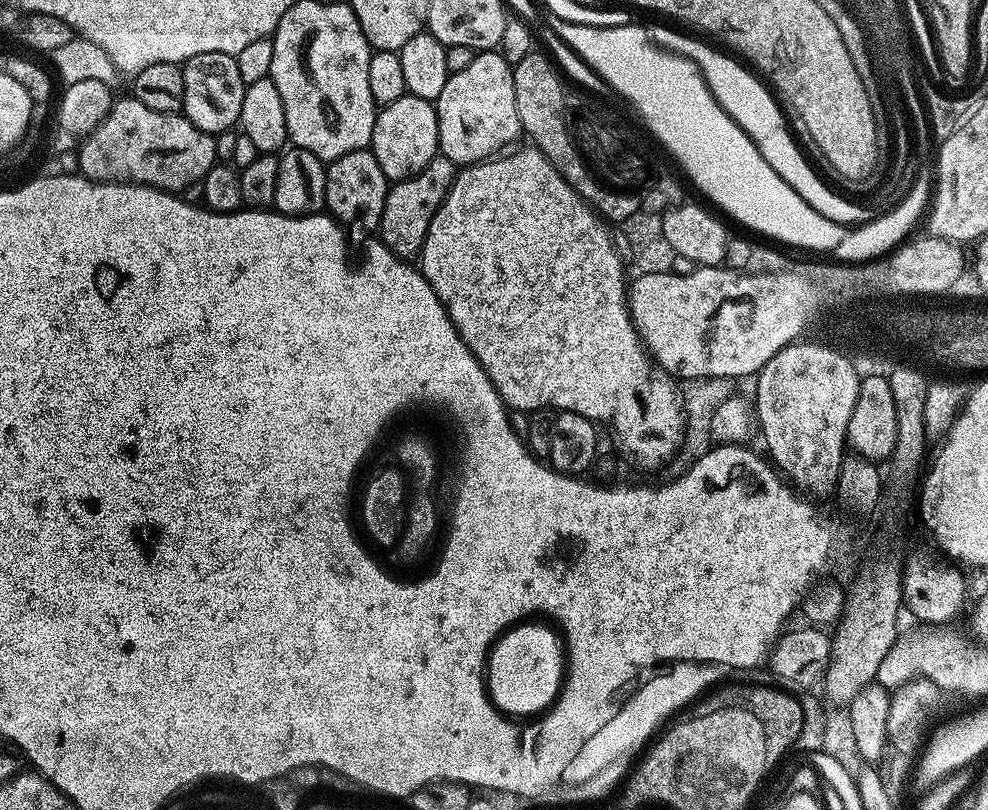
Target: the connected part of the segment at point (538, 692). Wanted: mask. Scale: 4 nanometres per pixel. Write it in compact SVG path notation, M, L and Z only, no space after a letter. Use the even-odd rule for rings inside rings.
M525 612L521 617L524 628L512 632L496 650L494 660L492 660L492 690L500 706L508 710L522 710L528 712L532 710L533 726L542 726L552 712L556 712L556 706L563 700L565 692L568 692L570 676L566 671L567 664L570 662L570 650L565 642L556 619L548 614Z

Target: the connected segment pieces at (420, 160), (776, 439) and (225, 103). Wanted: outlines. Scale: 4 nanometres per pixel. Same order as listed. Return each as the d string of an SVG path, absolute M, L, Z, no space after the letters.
M405 94L383 105L376 113L370 150L374 158L378 158L378 166L382 166L382 174L389 182L405 180L421 172L440 150L435 103Z
M793 342L766 362L754 383L756 416L760 419L760 432L764 435L771 463L789 481L792 479L797 489L809 488L816 496L835 493L836 483L840 481L840 467L846 455L850 414L854 414L854 402L858 402L858 398L850 398L850 372L812 372L812 354L804 354L804 342Z
M198 54L185 60L184 107L182 114L198 130L219 134L237 127L242 110L242 98L246 87L242 74L238 74L238 62L230 54Z

